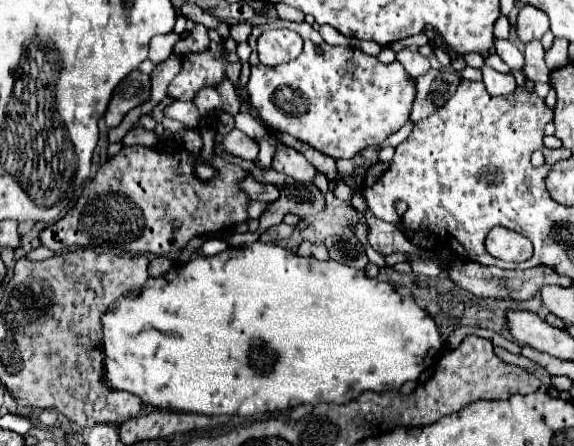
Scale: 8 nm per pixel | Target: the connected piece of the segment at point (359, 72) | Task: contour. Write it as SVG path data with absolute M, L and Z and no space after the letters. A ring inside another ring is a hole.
M269 23L253 27L249 35L249 45L253 47L249 65L251 65L251 79L247 83L247 93L249 93L249 103L255 107L259 113L259 119L263 125L289 133L299 141L309 143L317 151L333 157L333 159L353 159L359 151L363 151L369 145L379 145L383 143L391 133L399 131L407 121L411 113L411 105L415 99L415 89L411 89L409 75L405 73L403 65L399 61L395 63L381 63L377 57L371 57L363 53L357 47L333 47L323 41L317 29L313 29L309 23L283 23L287 29L293 29L301 35L303 39L303 53L279 67L265 67L257 59L257 49L255 41L257 37L265 31L271 29ZM315 45L321 45L323 55L317 55Z

